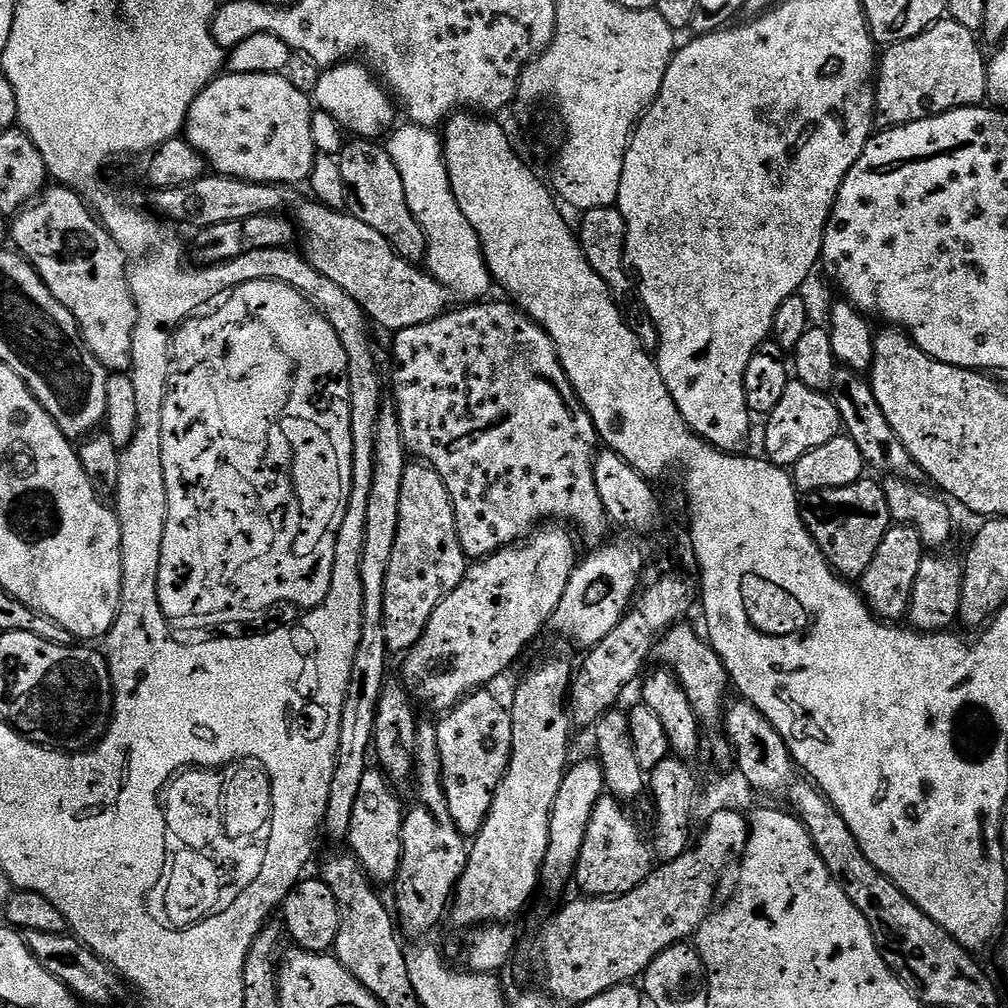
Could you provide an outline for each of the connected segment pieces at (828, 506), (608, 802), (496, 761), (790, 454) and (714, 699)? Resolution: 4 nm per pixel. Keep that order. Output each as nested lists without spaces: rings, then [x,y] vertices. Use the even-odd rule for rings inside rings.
[[[861,478],[850,486],[838,486],[834,490],[818,490],[803,493],[800,502],[800,517],[814,542],[822,550],[832,571],[845,581],[856,582],[866,574],[882,538],[886,538],[894,521],[886,502],[883,483]]]
[[[611,794],[600,797],[600,801],[594,806],[594,814],[590,818],[590,826],[586,830],[586,842],[582,842],[580,856],[576,859],[575,883],[580,883],[580,888],[588,898],[611,898],[624,896],[630,890],[634,890],[652,873],[654,867],[653,849],[644,841],[640,828],[628,817],[628,812],[623,803]]]
[[[469,694],[436,724],[438,750],[442,762],[442,782],[446,790],[450,818],[466,838],[475,838],[484,828],[496,787],[512,757],[512,713],[492,696]]]
[[[795,378],[789,379],[782,399],[772,412],[767,413],[766,420],[768,425],[764,428],[763,455],[785,470],[791,469],[798,458],[802,458],[802,454],[818,450],[818,446],[830,442],[830,438],[841,435],[842,432],[839,410],[836,409],[832,396],[810,390],[810,386]]]
[[[688,622],[676,624],[660,637],[654,652],[657,657],[660,655],[659,663],[675,672],[676,677],[680,679],[680,684],[686,690],[701,721],[719,721],[725,715],[726,701],[729,699],[727,696],[728,692],[730,693],[728,671],[720,655],[712,649],[701,633],[699,636]]]

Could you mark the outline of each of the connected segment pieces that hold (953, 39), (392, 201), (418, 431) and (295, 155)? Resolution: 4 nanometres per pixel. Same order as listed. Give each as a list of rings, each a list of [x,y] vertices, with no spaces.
[[[945,18],[918,34],[918,38],[910,38],[906,42],[885,47],[878,60],[875,123],[881,129],[887,130],[931,116],[941,116],[944,112],[953,112],[956,108],[983,105],[990,92],[990,68],[986,63],[986,56],[980,53],[979,43],[981,44],[981,41],[977,33],[966,30],[966,26],[958,26],[958,22],[950,18]]]
[[[352,138],[345,143],[338,159],[342,166],[342,178],[346,182],[348,208],[351,215],[366,222],[366,226],[370,226],[370,230],[378,230],[378,234],[382,234],[382,238],[386,238],[386,242],[390,242],[390,246],[404,260],[419,265],[428,255],[428,239],[406,202],[406,186],[402,186],[402,177],[398,175],[398,166],[394,166],[394,158],[390,158],[387,147],[376,140]]]
[[[472,302],[467,306],[460,306],[457,312],[453,310],[445,311],[444,315],[434,318],[430,322],[422,322],[422,326],[410,326],[406,330],[395,333],[392,344],[392,368],[396,373],[392,376],[392,396],[390,396],[391,403],[396,406],[396,413],[398,414],[398,422],[402,426],[402,438],[404,439],[404,446],[408,449],[413,457],[419,458],[423,463],[429,464],[431,468],[442,478],[442,482],[446,482],[446,490],[452,495],[452,505],[454,506],[454,514],[456,515],[456,529],[458,530],[458,538],[460,545],[464,551],[465,556],[471,558],[473,561],[483,560],[484,557],[494,554],[499,548],[506,548],[509,544],[514,544],[523,541],[525,538],[531,537],[532,533],[537,531],[538,525],[541,522],[568,522],[564,520],[573,520],[576,523],[575,531],[580,531],[579,539],[589,544],[588,548],[595,550],[609,539],[608,528],[610,529],[610,521],[608,519],[608,512],[602,504],[602,497],[598,494],[598,482],[594,482],[594,466],[596,465],[596,458],[598,455],[598,437],[596,434],[596,427],[590,418],[590,414],[582,406],[582,402],[576,397],[574,386],[570,382],[570,378],[566,374],[566,370],[562,366],[562,362],[556,353],[554,342],[550,338],[550,334],[545,330],[541,324],[535,324],[521,308],[517,308],[511,302],[505,304],[488,304],[489,302]]]
[[[228,72],[211,80],[194,98],[188,111],[186,139],[204,155],[207,167],[213,173],[249,180],[259,184],[290,184],[300,186],[307,181],[317,158],[314,137],[310,134],[313,101],[296,88],[292,80],[281,73],[236,74]]]

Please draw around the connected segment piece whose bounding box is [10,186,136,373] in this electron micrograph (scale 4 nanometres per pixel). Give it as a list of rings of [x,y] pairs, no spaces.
[[[52,187],[43,199],[29,204],[11,221],[10,240],[16,243],[15,251],[36,269],[50,294],[74,314],[84,344],[102,367],[109,373],[128,372],[132,367],[136,303],[128,285],[124,251],[71,187]]]

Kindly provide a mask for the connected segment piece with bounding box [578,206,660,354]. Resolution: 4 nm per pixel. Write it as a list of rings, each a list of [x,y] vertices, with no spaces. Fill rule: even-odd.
[[[613,206],[610,208],[595,208],[583,213],[579,218],[581,220],[580,228],[578,224],[578,239],[590,266],[594,266],[598,278],[602,278],[602,282],[606,282],[606,286],[612,291],[613,297],[619,301],[620,311],[624,313],[630,330],[634,330],[638,342],[648,353],[655,353],[656,348],[660,345],[656,324],[650,318],[648,309],[640,303],[639,299],[633,298],[634,280],[630,275],[630,269],[624,254],[624,247],[626,246],[624,215],[620,213],[619,208]]]

